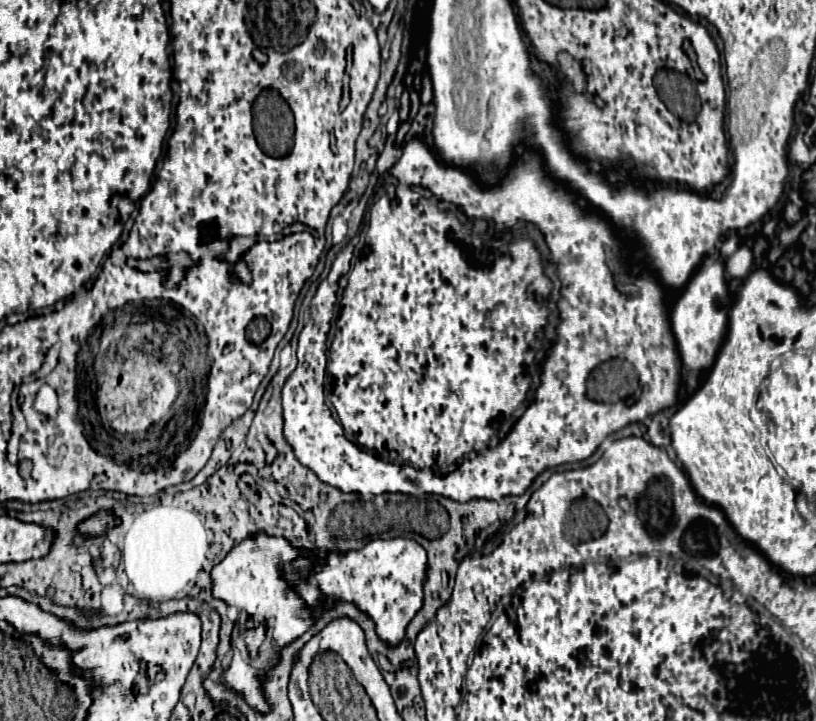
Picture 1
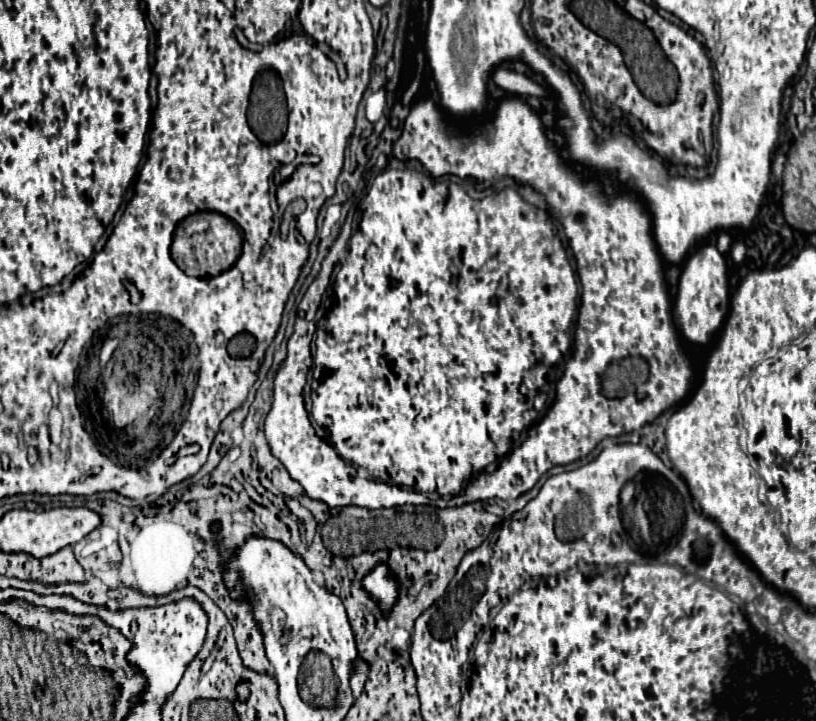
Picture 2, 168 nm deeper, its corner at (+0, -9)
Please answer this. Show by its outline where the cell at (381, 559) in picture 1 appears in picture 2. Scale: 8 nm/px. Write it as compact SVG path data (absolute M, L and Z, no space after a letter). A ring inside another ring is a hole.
M378 562L372 570L368 570L362 576L360 586L364 588L364 592L378 604L380 612L384 616L390 616L394 604L400 598L400 582L394 576L394 572L390 570L388 562Z

